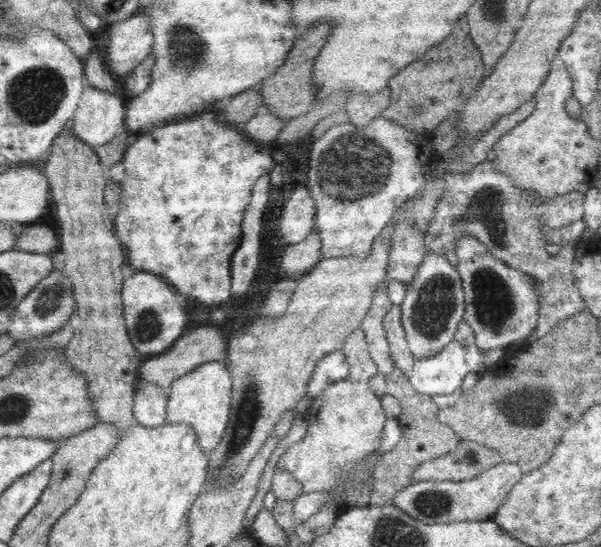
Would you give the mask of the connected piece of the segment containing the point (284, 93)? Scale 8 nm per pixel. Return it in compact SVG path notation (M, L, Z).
M319 24L306 35L297 38L286 57L285 64L273 76L261 82L260 94L262 95L263 109L282 120L289 120L318 108L319 101L315 97L317 88L313 84L312 70L314 70L315 58L332 32L332 26L334 24Z

